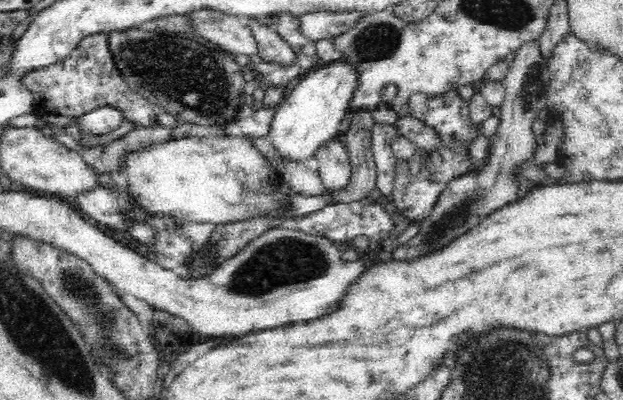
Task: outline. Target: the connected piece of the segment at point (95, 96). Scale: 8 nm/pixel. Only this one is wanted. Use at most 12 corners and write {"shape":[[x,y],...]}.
{"shape":[[107,33],[21,85],[42,113],[77,118],[114,107],[136,127],[158,108],[128,87]]}

